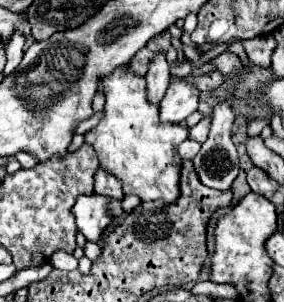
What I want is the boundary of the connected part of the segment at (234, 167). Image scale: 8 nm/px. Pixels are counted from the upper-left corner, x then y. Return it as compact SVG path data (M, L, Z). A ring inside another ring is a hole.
M221 102L213 112L209 138L193 158L193 168L207 188L231 190L231 184L241 170L239 154L231 140L233 120L235 114L231 110L231 102Z

